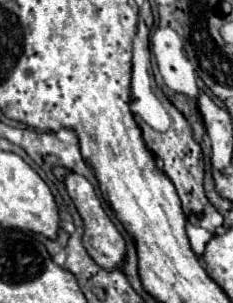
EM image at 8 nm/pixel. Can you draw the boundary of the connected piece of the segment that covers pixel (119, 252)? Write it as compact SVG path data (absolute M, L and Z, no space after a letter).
M69 173L65 179L65 187L69 197L73 199L79 215L83 217L85 223L85 235L83 235L83 245L87 249L87 253L93 257L95 263L99 263L99 267L103 267L105 271L113 271L113 269L121 269L125 263L125 253L127 253L127 243L123 239L123 235L117 231L117 227L113 225L113 221L109 219L109 215L103 211L93 185L77 173Z

